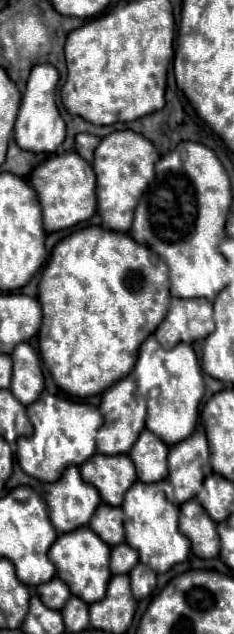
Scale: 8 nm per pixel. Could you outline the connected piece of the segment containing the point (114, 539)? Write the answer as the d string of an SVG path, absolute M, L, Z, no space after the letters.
M101 504L95 510L95 516L91 518L89 528L105 542L105 544L121 544L125 542L123 536L123 510L117 506Z

